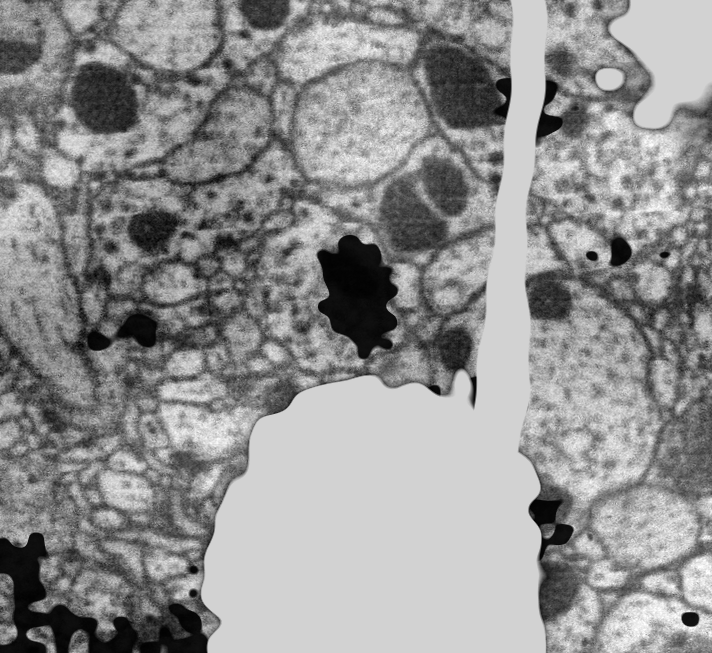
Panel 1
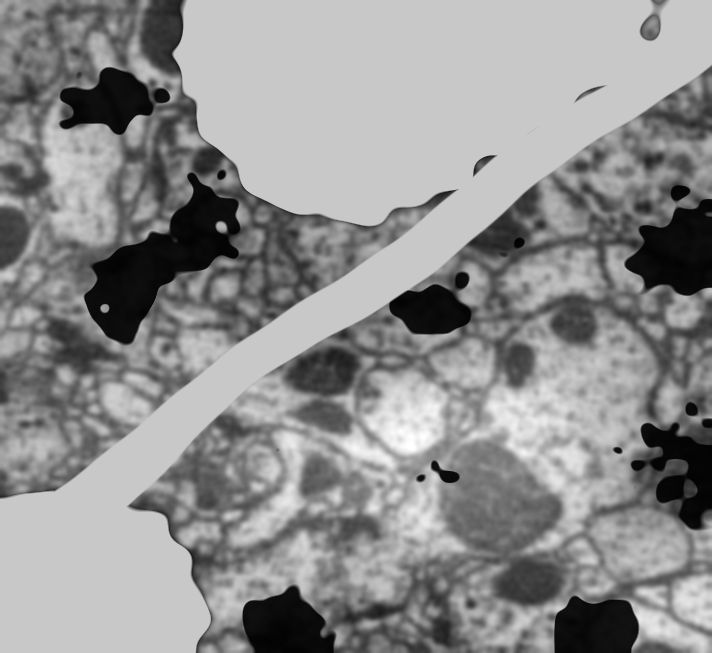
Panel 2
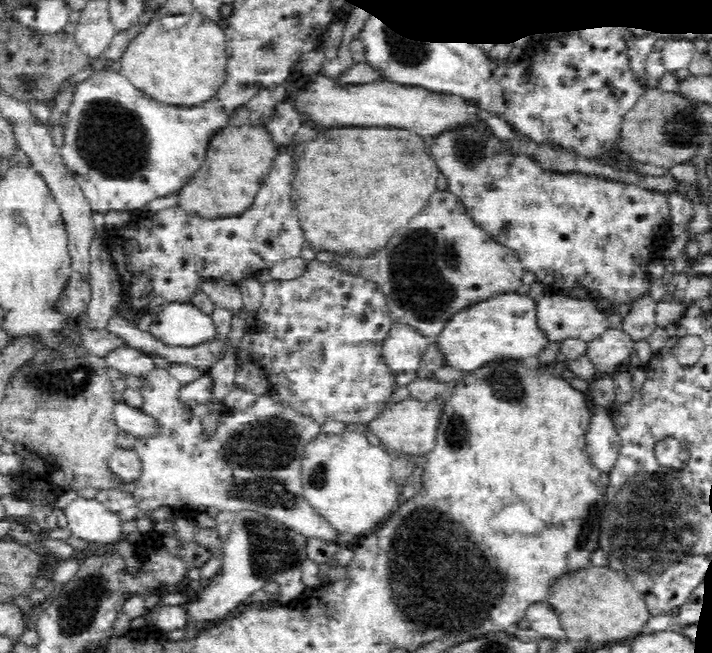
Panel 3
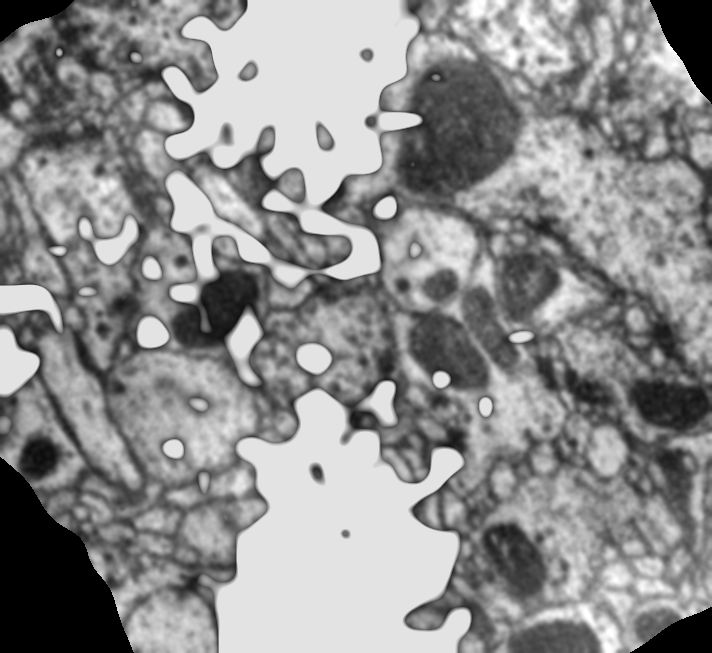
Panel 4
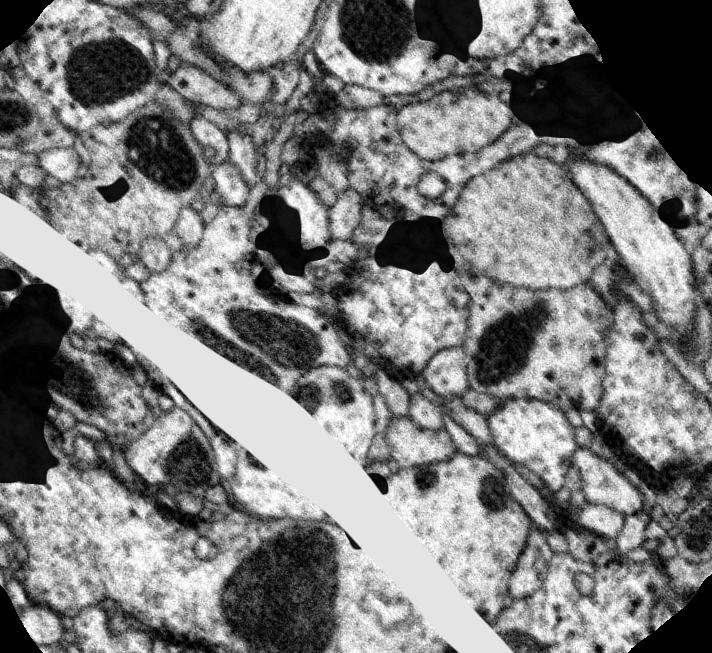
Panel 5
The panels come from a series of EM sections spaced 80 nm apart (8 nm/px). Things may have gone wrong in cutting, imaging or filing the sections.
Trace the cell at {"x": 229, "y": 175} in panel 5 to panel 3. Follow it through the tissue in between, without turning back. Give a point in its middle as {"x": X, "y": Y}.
{"x": 127, "y": 360}

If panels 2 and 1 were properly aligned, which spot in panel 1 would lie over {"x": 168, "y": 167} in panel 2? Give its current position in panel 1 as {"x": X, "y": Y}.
{"x": 110, "y": 238}

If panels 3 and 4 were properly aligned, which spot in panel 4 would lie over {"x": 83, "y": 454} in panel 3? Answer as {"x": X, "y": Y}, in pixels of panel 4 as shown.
{"x": 557, "y": 490}

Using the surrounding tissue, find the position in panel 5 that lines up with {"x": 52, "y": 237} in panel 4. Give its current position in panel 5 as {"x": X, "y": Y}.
{"x": 686, "y": 376}

